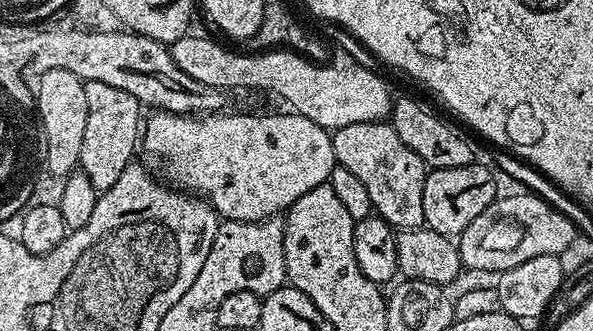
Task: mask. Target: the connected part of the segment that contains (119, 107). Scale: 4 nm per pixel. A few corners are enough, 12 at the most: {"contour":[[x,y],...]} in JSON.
{"contour":[[85,81],[79,169],[97,192],[133,165],[141,102]]}

